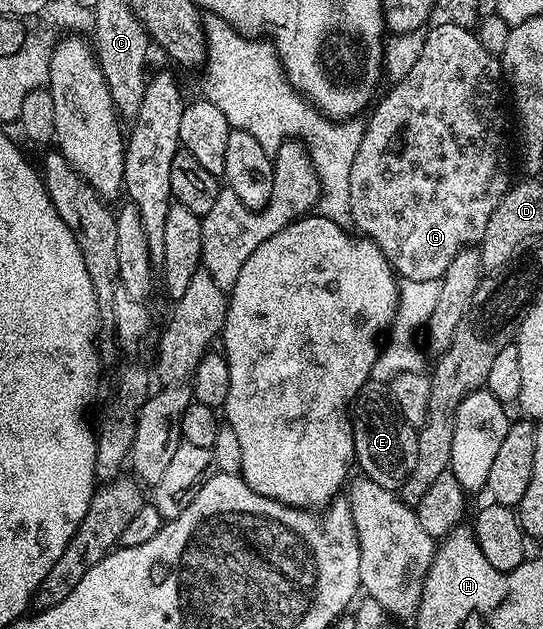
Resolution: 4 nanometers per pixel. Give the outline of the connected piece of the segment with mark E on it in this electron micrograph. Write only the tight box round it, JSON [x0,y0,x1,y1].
[350,382,418,490]

